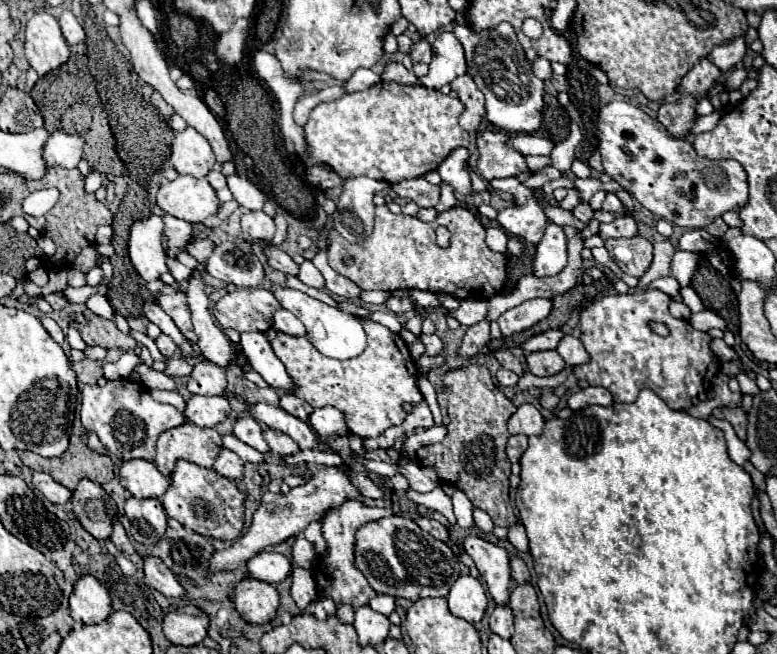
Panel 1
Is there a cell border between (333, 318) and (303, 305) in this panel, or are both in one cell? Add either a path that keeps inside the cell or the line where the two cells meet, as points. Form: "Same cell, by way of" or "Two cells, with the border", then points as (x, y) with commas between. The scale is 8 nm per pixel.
Same cell, by way of (318, 312)

